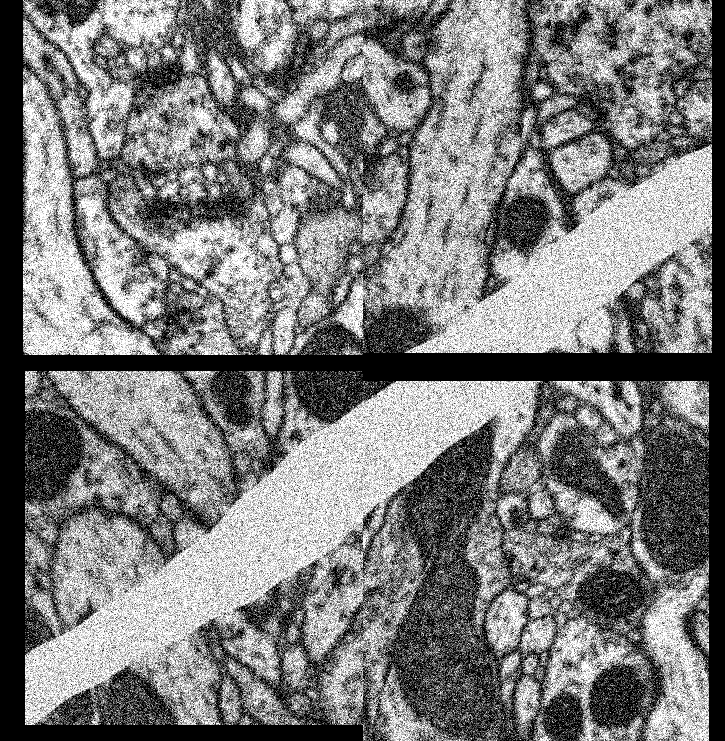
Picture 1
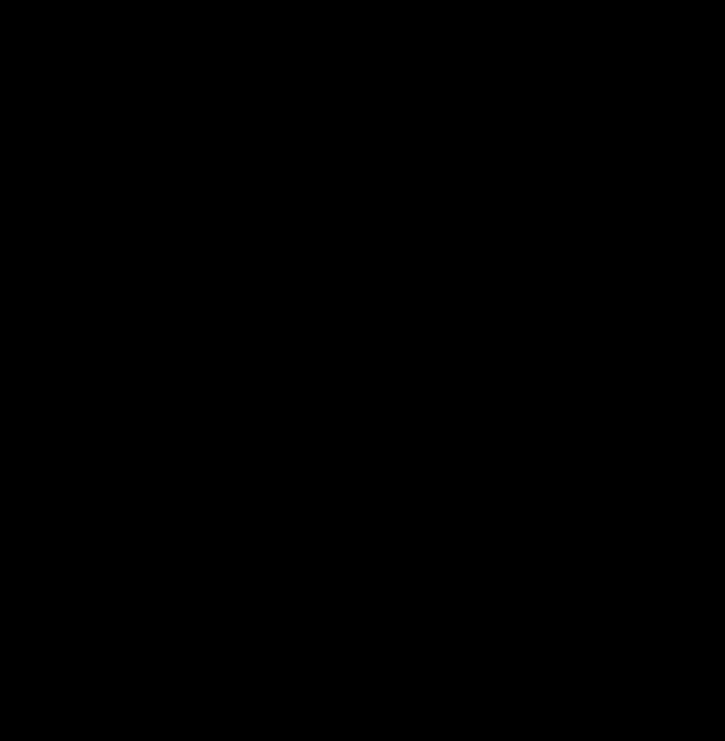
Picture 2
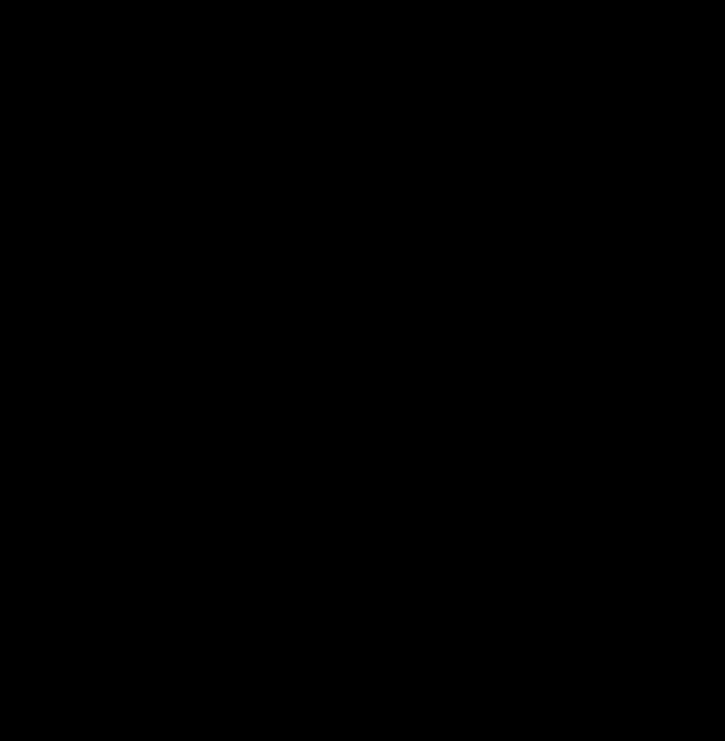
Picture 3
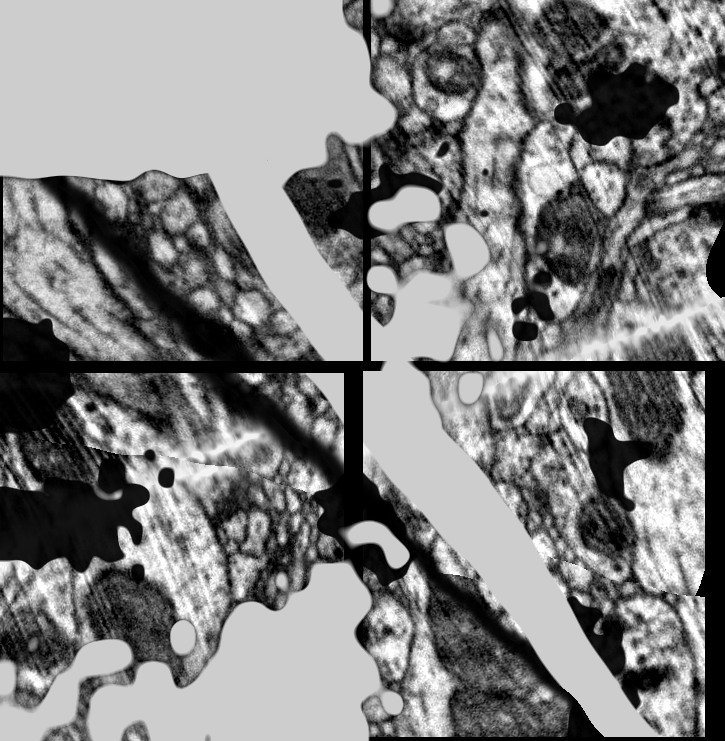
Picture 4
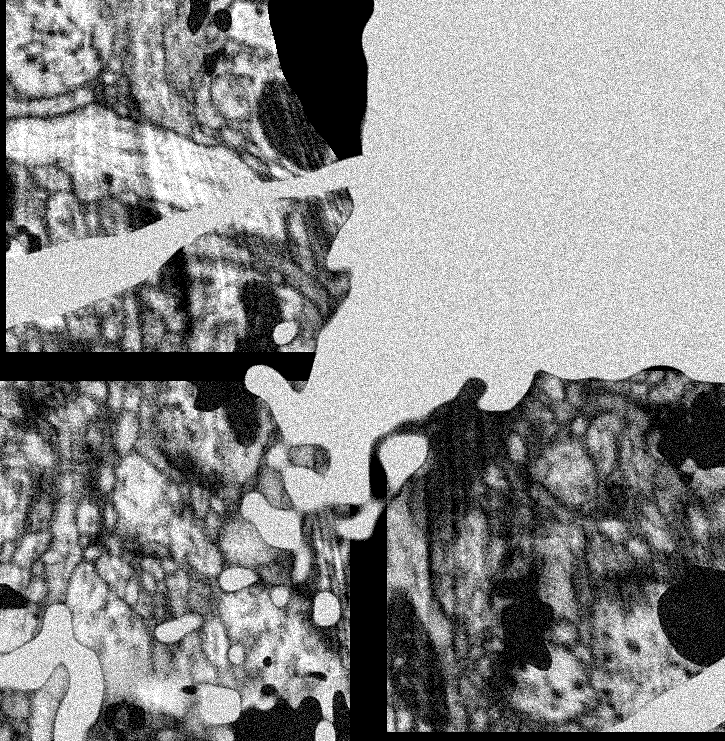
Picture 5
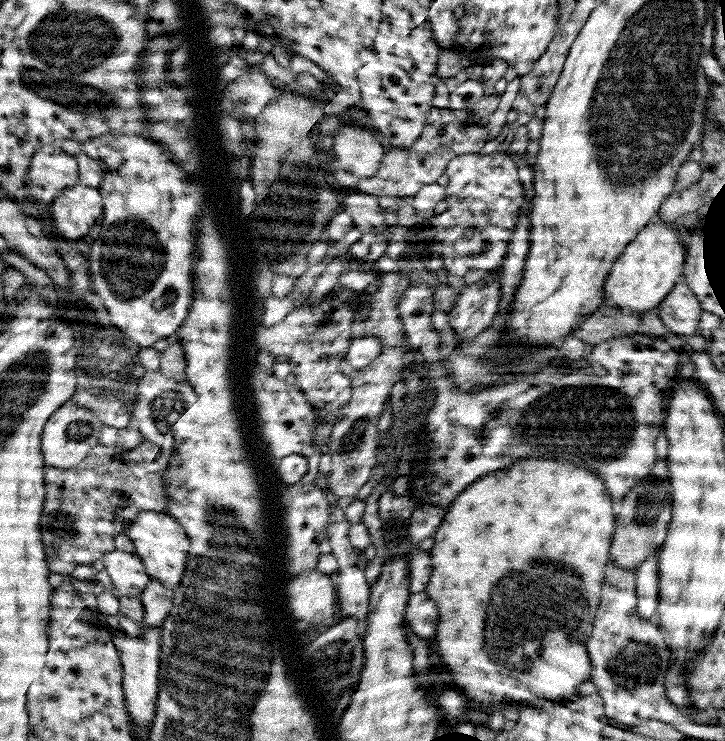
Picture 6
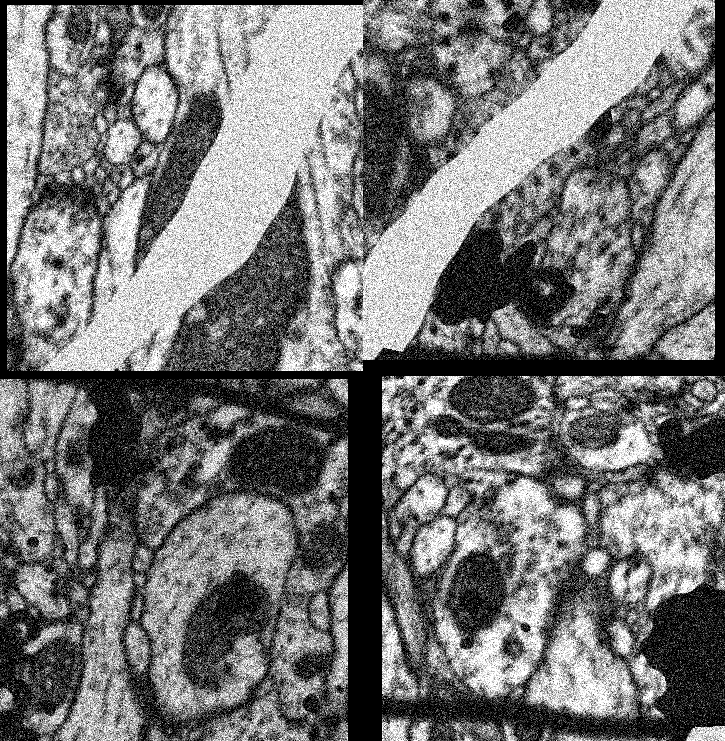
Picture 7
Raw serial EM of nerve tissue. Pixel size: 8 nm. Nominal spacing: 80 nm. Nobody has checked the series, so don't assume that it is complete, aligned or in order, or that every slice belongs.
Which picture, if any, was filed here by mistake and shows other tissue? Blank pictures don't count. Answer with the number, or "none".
5

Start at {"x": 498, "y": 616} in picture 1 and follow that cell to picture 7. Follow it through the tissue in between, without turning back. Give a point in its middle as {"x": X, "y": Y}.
{"x": 155, "y": 100}

